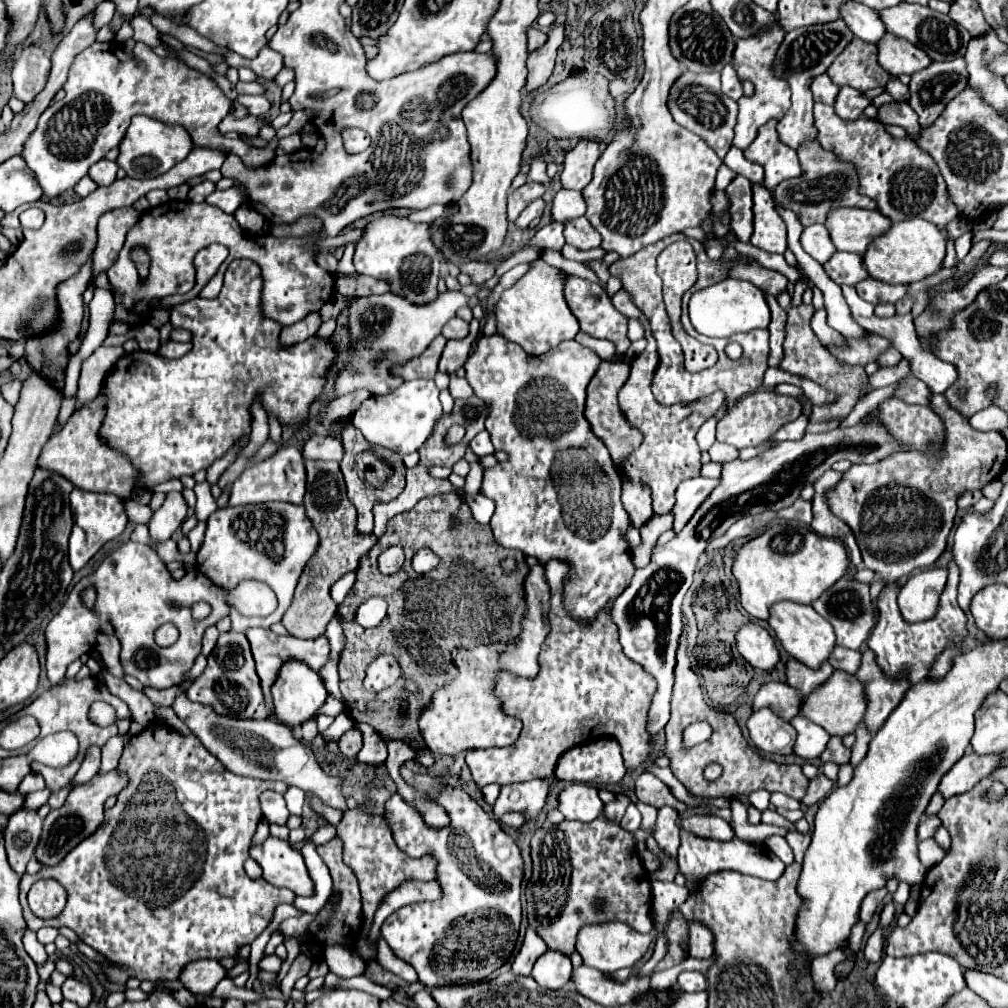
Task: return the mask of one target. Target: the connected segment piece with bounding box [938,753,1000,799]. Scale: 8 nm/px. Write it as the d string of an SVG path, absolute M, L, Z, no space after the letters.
M966 753L940 781L938 793L948 799L958 793L970 791L980 779L988 777L998 767L1000 757L998 755L978 755L978 753Z

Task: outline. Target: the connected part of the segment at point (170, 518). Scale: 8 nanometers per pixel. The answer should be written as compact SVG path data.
M168 493L164 505L154 513L150 521L150 539L154 543L170 539L172 533L182 525L186 511L188 507L182 499L182 493Z

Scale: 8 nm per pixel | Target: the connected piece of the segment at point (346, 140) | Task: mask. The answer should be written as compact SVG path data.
M346 128L342 131L342 140L348 153L356 154L364 151L371 143L370 137L357 128Z

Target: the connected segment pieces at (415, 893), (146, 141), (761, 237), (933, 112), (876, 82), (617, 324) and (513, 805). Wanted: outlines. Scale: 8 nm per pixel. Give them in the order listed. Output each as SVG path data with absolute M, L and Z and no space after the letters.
M406 881L400 889L396 889L396 893L388 895L388 901L384 901L384 905L376 911L374 917L374 925L372 925L372 937L380 937L380 925L384 923L384 919L394 913L396 909L410 905L410 903L418 903L418 901L436 901L442 897L442 887L438 881Z
M134 115L118 149L120 149L120 155L118 155L116 163L118 163L118 167L122 167L126 171L128 177L152 179L152 177L166 173L176 163L180 163L192 151L192 141L188 139L188 133L184 133L184 129L180 129L180 127L164 125L162 121L156 121L148 115Z
M764 183L752 185L752 213L754 213L754 231L750 243L758 249L770 253L784 253L786 251L786 225L778 211L774 209L774 201L770 189Z
M964 57L954 59L954 61L944 61L944 63L936 61L928 69L922 69L920 73L914 73L912 81L910 81L910 101L908 103L914 111L918 111L920 125L932 123L944 111L946 103L952 101L960 91L964 91L966 83L968 83L968 71L966 71Z
M854 37L852 45L848 45L848 49L836 57L826 73L838 87L848 85L858 91L886 87L892 77L878 63L878 47L864 43L858 37Z
M570 275L568 281L566 281L566 299L568 299L568 305L570 305L572 313L580 321L582 331L586 331L588 335L598 337L598 339L610 339L612 343L616 343L616 353L626 353L628 351L628 347L630 347L630 341L626 337L628 319L614 309L612 301L606 295L606 291L602 289L602 285L590 283L590 281L584 281L580 277Z
M533 779L502 786L493 806L494 815L502 817L504 813L520 811L526 821L536 819L546 803L550 783L550 779Z

